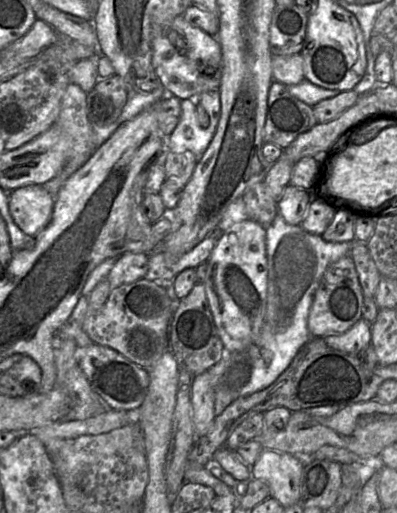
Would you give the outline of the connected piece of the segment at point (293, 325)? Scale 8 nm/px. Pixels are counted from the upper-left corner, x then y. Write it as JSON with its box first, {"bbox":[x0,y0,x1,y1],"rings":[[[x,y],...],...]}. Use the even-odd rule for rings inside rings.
{"bbox":[209,214,352,416],"rings":[[[277,214],[266,228],[267,244],[267,299],[262,325],[242,350],[228,351],[223,347],[220,361],[210,367],[209,373],[214,389],[214,409],[218,416],[236,399],[263,390],[274,383],[288,368],[298,351],[312,337],[308,330],[308,316],[313,297],[327,267],[343,256],[350,255],[352,242],[327,242],[321,235],[311,234],[300,225],[290,225]]]}

